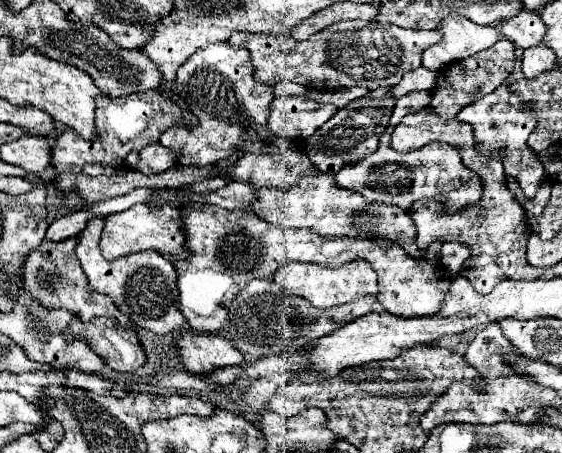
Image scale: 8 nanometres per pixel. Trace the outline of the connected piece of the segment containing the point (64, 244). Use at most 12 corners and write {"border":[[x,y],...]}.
{"border":[[78,239],[42,241],[22,269],[44,309],[82,323],[108,317],[140,333],[112,299],[88,289]]}

